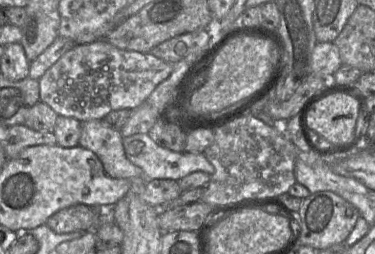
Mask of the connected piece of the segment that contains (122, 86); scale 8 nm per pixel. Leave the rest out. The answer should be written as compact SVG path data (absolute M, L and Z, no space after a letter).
M99 39L88 44L75 45L52 65L39 79L40 101L49 105L59 116L73 117L80 122L102 119L120 109L134 110L146 101L154 89L169 77L174 64L150 53L122 50Z

